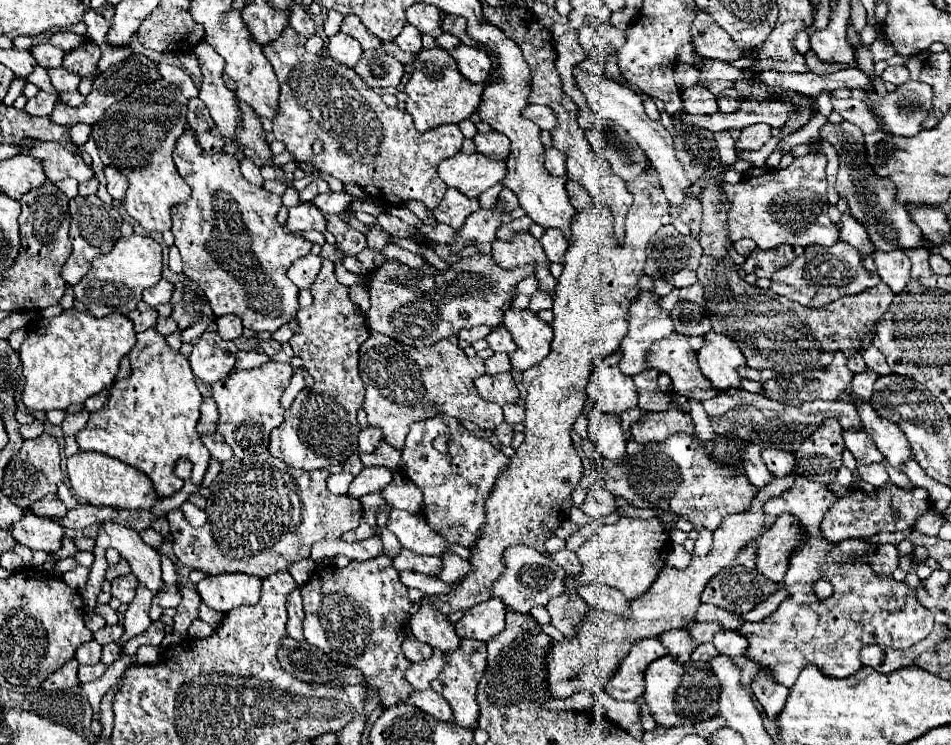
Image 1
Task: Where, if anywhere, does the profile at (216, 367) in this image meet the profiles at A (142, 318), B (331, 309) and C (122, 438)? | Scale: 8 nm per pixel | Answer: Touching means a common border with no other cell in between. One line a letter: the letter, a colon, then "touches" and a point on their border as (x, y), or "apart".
A: apart
B: apart
C: touches (191, 368)

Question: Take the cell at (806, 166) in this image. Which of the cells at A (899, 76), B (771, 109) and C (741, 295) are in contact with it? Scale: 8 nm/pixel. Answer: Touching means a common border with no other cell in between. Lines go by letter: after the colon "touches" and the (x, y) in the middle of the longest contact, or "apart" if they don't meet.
A: apart
B: apart
C: touches (726, 211)

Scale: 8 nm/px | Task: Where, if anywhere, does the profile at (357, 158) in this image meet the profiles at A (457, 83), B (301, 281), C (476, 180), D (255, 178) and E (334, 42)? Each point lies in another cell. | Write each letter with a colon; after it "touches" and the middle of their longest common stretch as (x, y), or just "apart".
A: touches (427, 129)
B: apart
C: touches (439, 164)
D: apart
E: touches (339, 62)

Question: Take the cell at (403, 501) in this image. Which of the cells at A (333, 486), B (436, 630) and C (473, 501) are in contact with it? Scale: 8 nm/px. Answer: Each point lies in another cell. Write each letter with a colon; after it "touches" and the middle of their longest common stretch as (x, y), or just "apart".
A: apart
B: apart
C: touches (417, 487)

